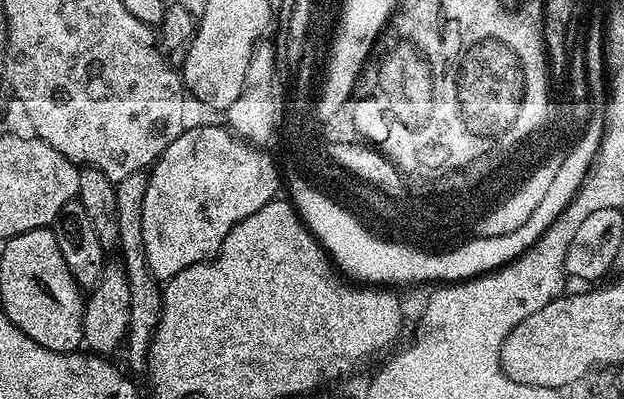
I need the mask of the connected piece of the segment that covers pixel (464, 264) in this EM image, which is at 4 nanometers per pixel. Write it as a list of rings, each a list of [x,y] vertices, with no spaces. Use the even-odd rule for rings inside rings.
[[[603,113],[596,114],[588,122],[584,135],[572,146],[572,151],[565,153],[564,170],[559,170],[556,182],[552,182],[552,190],[547,190],[547,198],[540,204],[536,217],[531,222],[520,225],[517,234],[508,238],[492,238],[489,242],[472,242],[472,246],[464,246],[464,250],[456,250],[456,254],[444,254],[444,258],[428,258],[425,254],[416,254],[416,250],[404,250],[404,246],[388,246],[388,242],[376,242],[376,238],[368,238],[368,233],[356,226],[356,222],[336,208],[327,199],[313,196],[302,212],[304,225],[311,230],[321,246],[328,251],[333,262],[349,279],[360,284],[379,284],[384,288],[400,288],[407,282],[432,282],[431,284],[447,284],[463,282],[470,278],[479,278],[491,270],[498,270],[508,262],[513,262],[522,252],[530,249],[554,224],[554,220],[574,200],[580,191],[584,179],[588,177],[592,163],[596,161],[596,153],[604,135]]]

